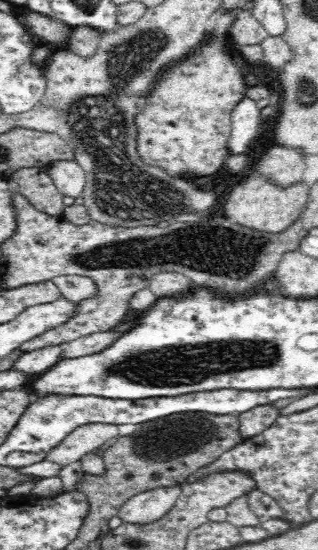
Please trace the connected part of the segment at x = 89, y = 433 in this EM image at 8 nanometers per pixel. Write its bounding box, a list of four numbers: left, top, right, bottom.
[45,424,119,467]

